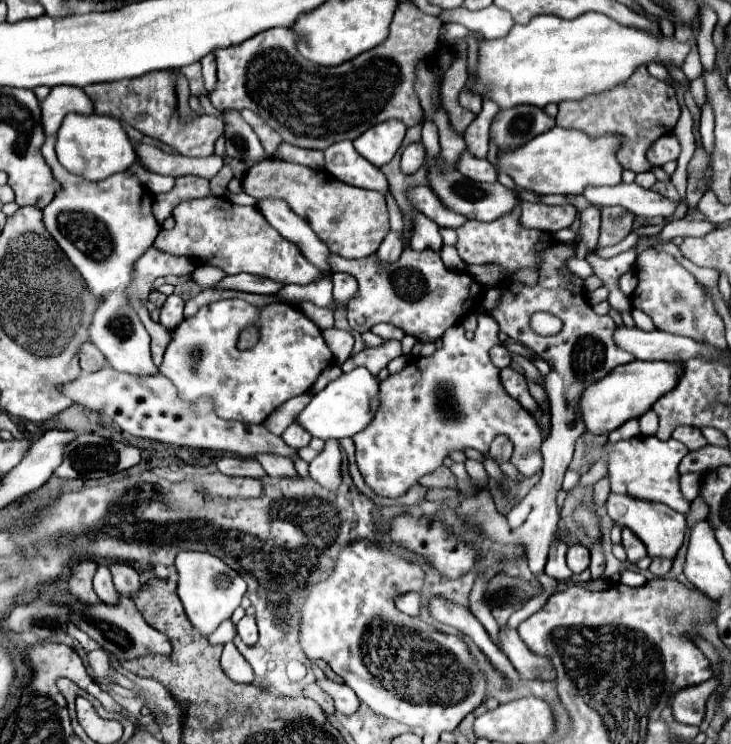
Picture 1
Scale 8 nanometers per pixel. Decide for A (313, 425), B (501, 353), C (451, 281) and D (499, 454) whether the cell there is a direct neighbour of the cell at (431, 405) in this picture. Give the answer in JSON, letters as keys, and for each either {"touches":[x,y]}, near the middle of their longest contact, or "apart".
{"A":{"touches":[375,413]},"B":{"touches":[491,359]},"C":{"touches":[447,329]},"D":{"touches":[509,440]}}

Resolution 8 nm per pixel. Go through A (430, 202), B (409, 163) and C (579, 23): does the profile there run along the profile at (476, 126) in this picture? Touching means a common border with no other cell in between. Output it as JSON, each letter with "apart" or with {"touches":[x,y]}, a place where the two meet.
{"A":"apart","B":"apart","C":{"touches":[493,100]}}

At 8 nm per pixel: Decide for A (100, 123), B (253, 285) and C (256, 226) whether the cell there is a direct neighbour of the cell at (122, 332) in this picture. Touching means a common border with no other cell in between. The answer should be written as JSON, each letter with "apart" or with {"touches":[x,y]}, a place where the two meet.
{"A":{"touches":[77,175]},"B":"apart","C":{"touches":[157,235]}}

